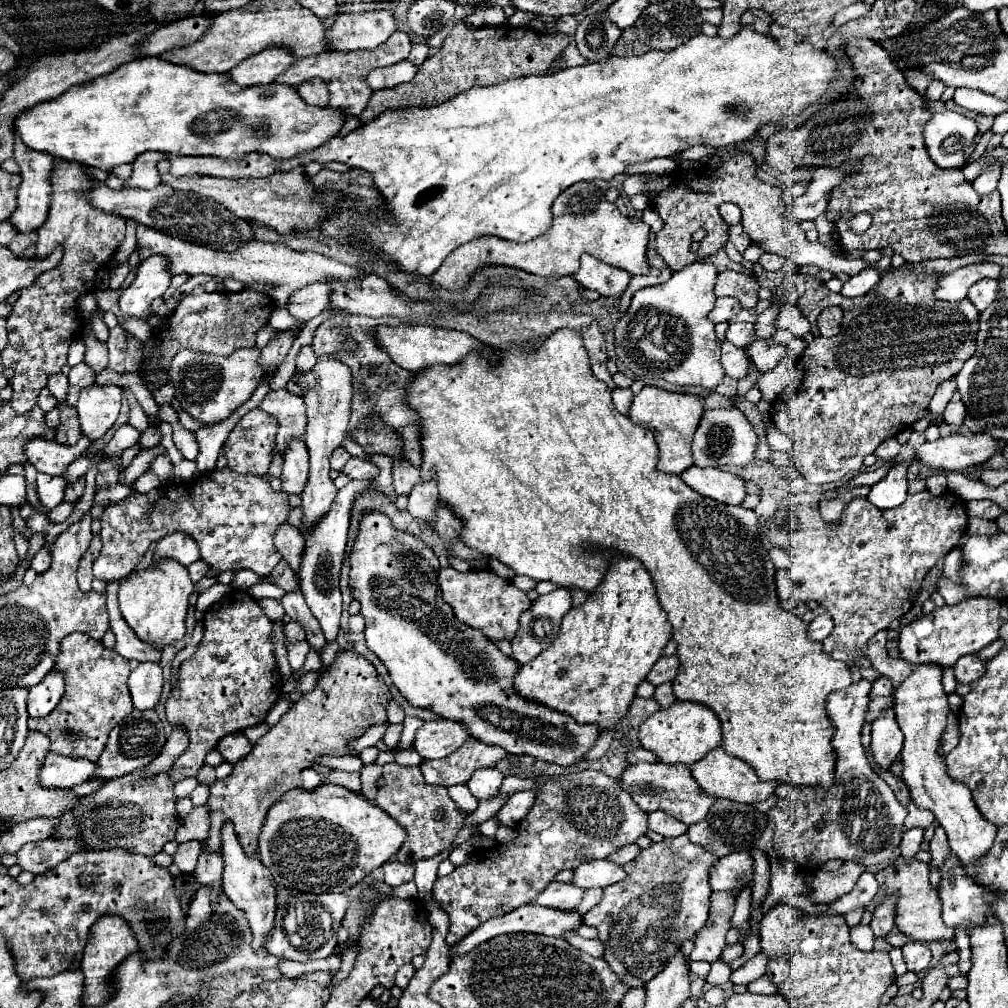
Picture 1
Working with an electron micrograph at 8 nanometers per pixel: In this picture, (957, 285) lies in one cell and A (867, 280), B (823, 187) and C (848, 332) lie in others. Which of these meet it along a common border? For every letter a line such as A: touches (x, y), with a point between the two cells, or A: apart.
A: apart
B: apart
C: touches (943, 300)

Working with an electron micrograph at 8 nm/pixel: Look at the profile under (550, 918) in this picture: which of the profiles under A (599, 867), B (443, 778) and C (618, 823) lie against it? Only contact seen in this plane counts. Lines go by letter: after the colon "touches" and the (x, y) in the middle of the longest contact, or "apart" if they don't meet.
A: apart
B: apart
C: touches (486, 921)

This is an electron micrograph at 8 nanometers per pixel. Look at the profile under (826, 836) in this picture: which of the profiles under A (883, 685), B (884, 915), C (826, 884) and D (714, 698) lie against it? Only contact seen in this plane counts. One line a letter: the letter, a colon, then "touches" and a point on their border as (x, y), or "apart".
A: touches (869, 691)
B: apart
C: touches (855, 861)
D: touches (830, 742)

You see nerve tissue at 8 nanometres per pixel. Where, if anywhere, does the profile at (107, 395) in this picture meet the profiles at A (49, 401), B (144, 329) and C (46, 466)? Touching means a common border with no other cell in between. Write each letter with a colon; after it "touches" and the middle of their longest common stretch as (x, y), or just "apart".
A: apart
B: apart
C: touches (87, 437)

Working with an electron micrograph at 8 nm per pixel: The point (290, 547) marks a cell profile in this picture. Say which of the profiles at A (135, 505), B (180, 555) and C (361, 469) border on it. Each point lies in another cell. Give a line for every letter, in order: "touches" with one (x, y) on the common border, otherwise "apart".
A: touches (273, 540)
B: apart
C: apart

